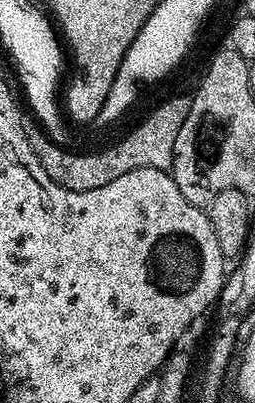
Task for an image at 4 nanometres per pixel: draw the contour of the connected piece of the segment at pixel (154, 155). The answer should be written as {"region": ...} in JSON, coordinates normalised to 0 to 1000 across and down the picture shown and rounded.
{"region":[[[682,233],[663,243],[671,248],[612,261],[482,347],[463,347],[435,367],[400,367],[388,377],[271,377],[271,365],[196,347],[149,313],[106,315],[102,340],[157,412],[173,412],[173,432],[188,432],[204,452],[267,471],[376,471],[376,462],[424,462],[424,452],[471,442],[471,432],[502,432],[502,422],[608,417],[631,427],[663,427],[682,390],[690,333],[706,333],[706,313],[722,313],[722,293],[737,293],[745,238]]]}

